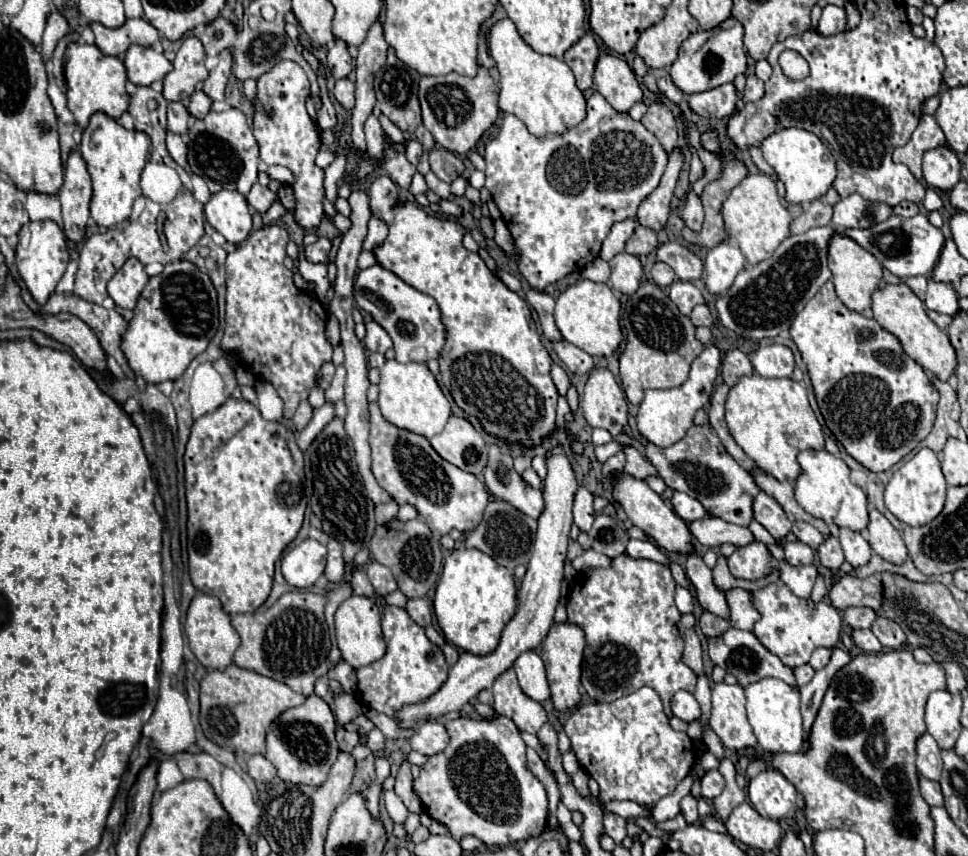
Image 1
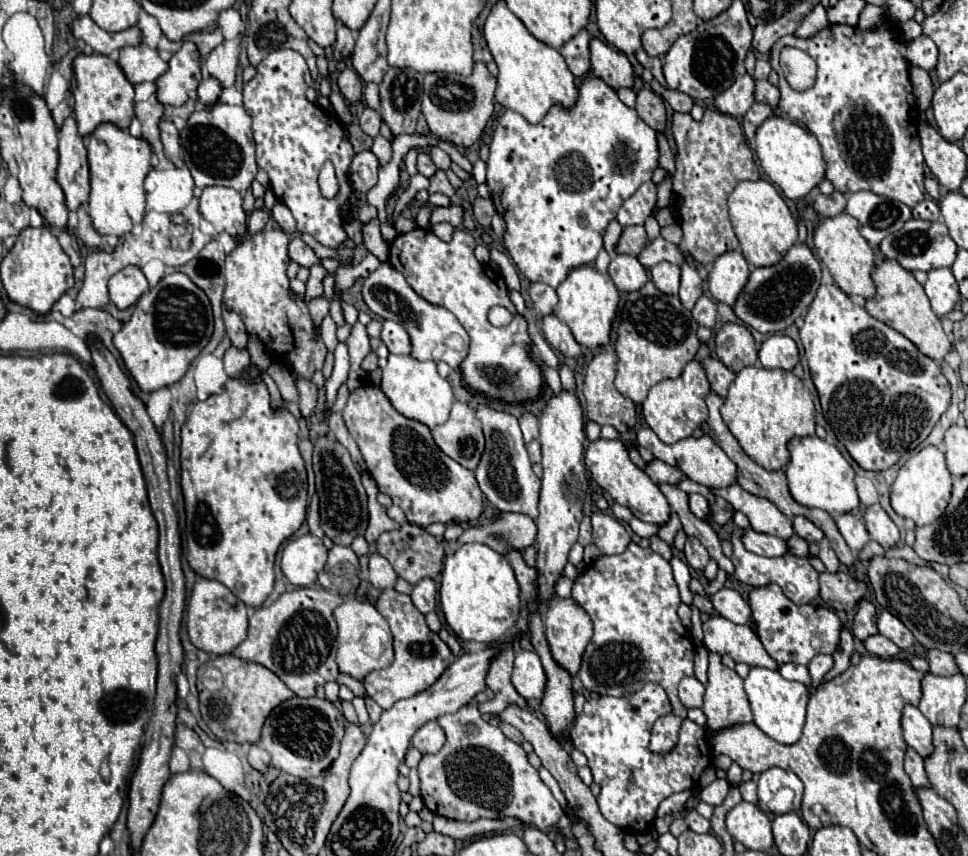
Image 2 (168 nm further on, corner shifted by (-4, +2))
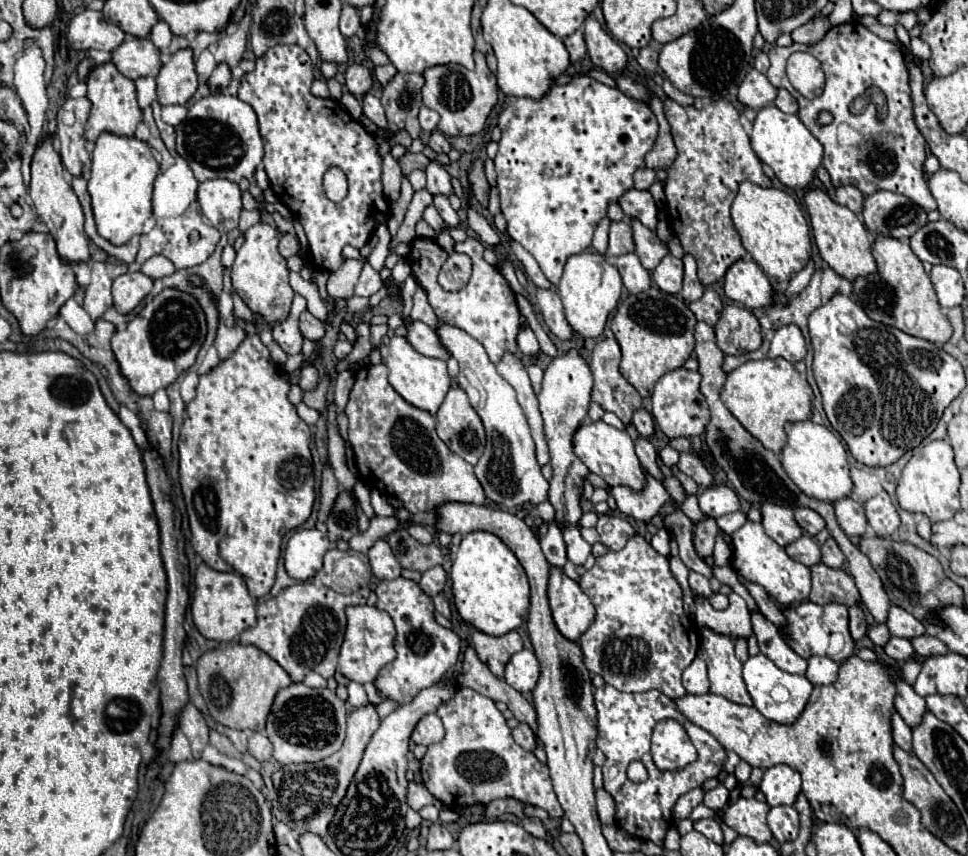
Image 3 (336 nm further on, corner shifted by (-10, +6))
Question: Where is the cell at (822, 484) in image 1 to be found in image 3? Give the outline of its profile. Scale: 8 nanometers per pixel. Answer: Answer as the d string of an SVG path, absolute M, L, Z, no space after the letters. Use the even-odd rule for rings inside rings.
M799 421L799 423L787 423L785 433L787 433L787 445L781 451L781 463L791 481L807 497L835 503L851 495L853 481L849 475L847 451L827 427L815 425L813 421Z

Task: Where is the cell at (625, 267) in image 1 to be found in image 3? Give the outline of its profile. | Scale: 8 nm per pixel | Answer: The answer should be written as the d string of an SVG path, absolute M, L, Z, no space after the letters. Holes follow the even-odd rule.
M625 253L615 259L615 267L623 277L623 285L629 293L641 293L651 287L651 273L641 265L635 253Z

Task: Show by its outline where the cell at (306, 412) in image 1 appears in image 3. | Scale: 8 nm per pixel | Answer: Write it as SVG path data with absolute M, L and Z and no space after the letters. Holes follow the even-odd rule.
M313 365L301 367L301 375L299 375L299 387L301 387L301 391L311 391L311 389L317 387L317 383L319 383L317 369Z

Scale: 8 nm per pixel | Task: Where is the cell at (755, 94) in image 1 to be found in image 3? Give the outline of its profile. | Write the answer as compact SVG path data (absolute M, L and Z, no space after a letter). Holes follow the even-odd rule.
M779 89L777 91L777 99L773 103L783 113L797 113L797 101L791 97L791 93L787 89Z

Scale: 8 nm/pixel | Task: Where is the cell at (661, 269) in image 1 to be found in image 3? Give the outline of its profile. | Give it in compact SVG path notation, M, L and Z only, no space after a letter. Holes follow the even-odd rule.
M665 255L661 263L653 269L651 277L661 291L677 295L683 287L683 261L673 255Z

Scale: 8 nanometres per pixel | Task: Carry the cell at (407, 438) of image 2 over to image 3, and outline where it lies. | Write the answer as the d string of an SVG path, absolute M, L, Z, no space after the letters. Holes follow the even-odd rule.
M363 365L355 373L355 385L345 407L349 441L355 451L359 475L381 491L393 491L409 513L423 513L445 503L483 505L485 493L473 473L473 465L447 449L435 433L435 417L409 405L387 381L387 367Z

